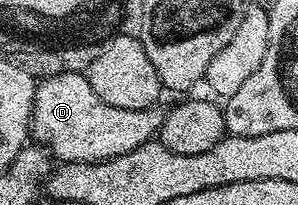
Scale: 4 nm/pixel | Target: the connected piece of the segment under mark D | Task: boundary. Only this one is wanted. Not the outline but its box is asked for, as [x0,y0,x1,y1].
[30,72,165,162]

